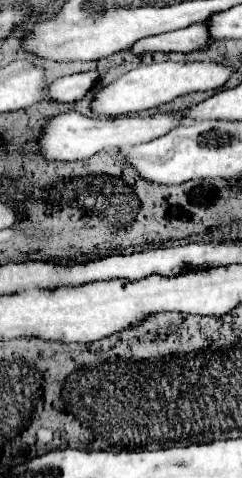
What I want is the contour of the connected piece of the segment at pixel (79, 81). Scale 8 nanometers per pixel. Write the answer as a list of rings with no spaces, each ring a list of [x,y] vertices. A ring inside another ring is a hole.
[[[83,71],[61,77],[49,87],[49,97],[55,101],[69,101],[69,103],[79,101],[97,87],[99,79],[101,79],[99,71]]]

